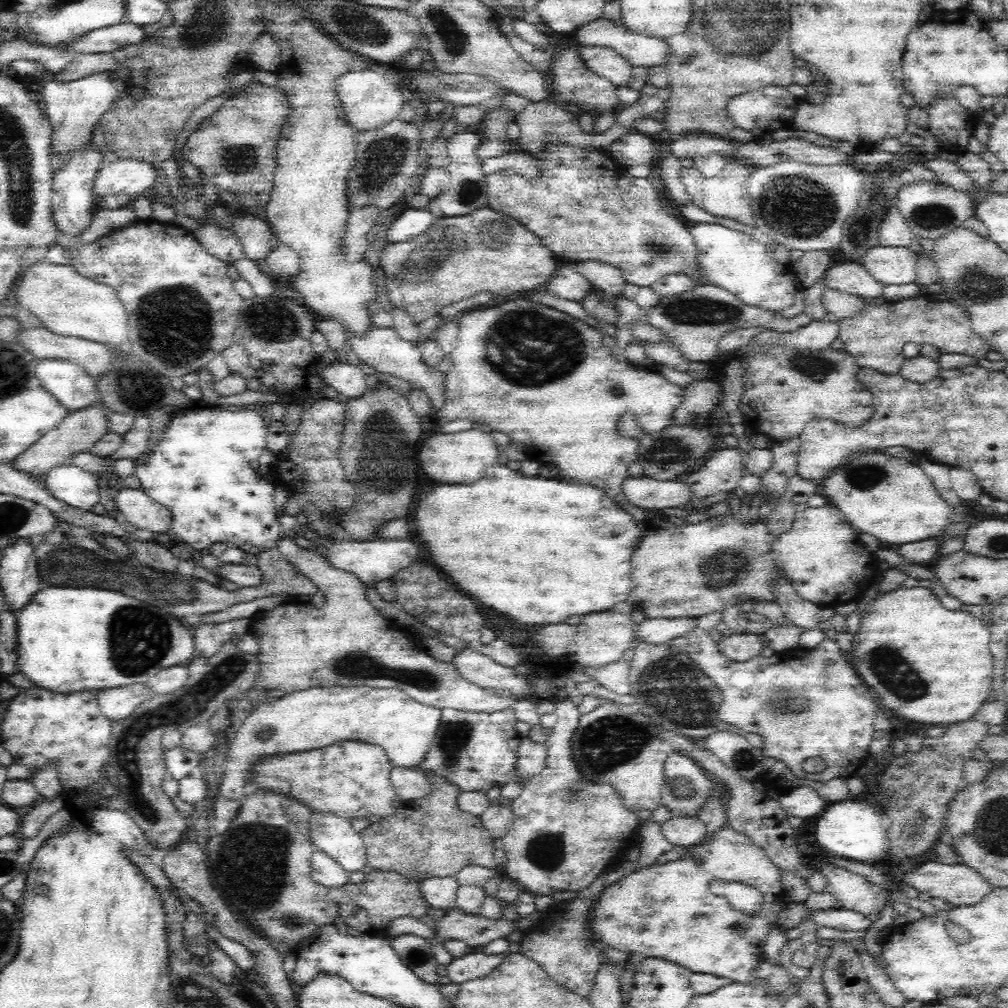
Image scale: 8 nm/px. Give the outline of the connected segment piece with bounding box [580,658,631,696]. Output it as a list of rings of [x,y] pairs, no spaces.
[[[628,658],[603,667],[584,667],[580,670],[589,677],[596,679],[600,686],[604,686],[610,692],[616,692],[622,696],[630,694]]]

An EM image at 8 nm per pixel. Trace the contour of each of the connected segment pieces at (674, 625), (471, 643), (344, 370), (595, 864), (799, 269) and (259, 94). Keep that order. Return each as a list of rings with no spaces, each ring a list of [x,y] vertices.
[[[647,618],[636,626],[635,638],[652,645],[666,644],[673,638],[685,637],[696,627],[696,618]]]
[[[424,564],[410,565],[390,580],[396,588],[396,601],[402,604],[402,608],[408,614],[412,614],[418,621],[433,628],[436,632],[464,640],[469,648],[474,648],[478,652],[486,648],[480,640],[480,630],[485,625],[484,618],[478,612],[474,600],[462,594],[461,591],[458,592],[454,584],[440,578],[434,568]]]
[[[335,362],[324,368],[322,376],[327,386],[332,386],[348,399],[358,398],[368,389],[366,372],[359,365]]]
[[[561,688],[550,690],[549,698],[555,706],[557,721],[547,735],[547,759],[545,767],[524,785],[520,798],[510,803],[513,821],[502,836],[503,852],[507,861],[500,868],[501,874],[516,883],[523,890],[536,895],[550,895],[554,892],[570,890],[576,892],[588,888],[600,874],[605,874],[623,861],[622,857],[636,846],[634,836],[639,829],[640,819],[636,813],[624,807],[623,800],[610,783],[594,783],[578,771],[572,757],[572,736],[581,714],[577,706]]]
[[[818,250],[803,254],[800,260],[793,261],[790,270],[795,273],[797,282],[804,287],[810,287],[828,270],[832,258],[828,251]]]
[[[252,81],[238,91],[234,91],[215,114],[199,124],[185,143],[181,156],[202,172],[202,175],[218,190],[228,190],[234,194],[245,192],[270,194],[274,185],[276,166],[278,166],[275,159],[277,140],[282,135],[281,128],[285,118],[290,116],[290,112],[292,107],[280,89]]]

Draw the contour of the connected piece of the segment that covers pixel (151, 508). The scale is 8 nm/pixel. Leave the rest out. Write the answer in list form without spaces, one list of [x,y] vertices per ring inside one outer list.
[[[123,488],[114,491],[112,496],[116,510],[121,514],[124,523],[134,529],[148,530],[152,532],[164,533],[171,530],[171,513],[162,505],[154,502],[142,489]]]

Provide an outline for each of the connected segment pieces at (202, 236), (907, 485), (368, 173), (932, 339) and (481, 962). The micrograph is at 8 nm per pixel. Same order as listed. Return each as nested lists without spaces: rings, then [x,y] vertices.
[[[204,224],[192,231],[193,236],[218,260],[232,265],[232,262],[244,257],[244,249],[240,241],[230,229],[219,227],[218,224]]]
[[[876,452],[862,453],[858,454],[858,456],[852,456],[852,458],[846,461],[839,469],[832,471],[830,476],[827,476],[822,480],[822,494],[824,494],[824,496],[828,498],[828,502],[841,513],[841,516],[844,517],[844,521],[848,522],[848,525],[850,525],[852,529],[857,530],[858,532],[871,534],[882,543],[888,543],[893,546],[916,543],[917,541],[927,540],[928,538],[940,538],[949,525],[952,525],[957,519],[962,517],[961,515],[958,515],[960,512],[959,508],[950,506],[945,500],[942,500],[942,497],[939,496],[939,492],[935,489],[934,483],[928,478],[924,469],[920,468],[919,465],[908,462],[904,456],[892,457],[885,453]]]
[[[394,119],[383,127],[371,131],[356,131],[355,161],[352,172],[348,174],[347,197],[350,207],[364,208],[368,204],[378,207],[381,211],[374,225],[387,230],[391,221],[396,220],[400,214],[407,209],[427,209],[430,202],[428,196],[424,202],[416,202],[420,197],[420,186],[422,178],[429,170],[430,164],[427,160],[427,148],[420,140],[420,127],[413,122]]]
[[[924,296],[914,300],[885,302],[881,305],[866,305],[854,317],[837,320],[838,338],[844,343],[843,350],[856,364],[885,375],[898,375],[905,357],[902,346],[906,342],[936,347],[941,353],[963,354],[971,357],[986,357],[991,348],[987,340],[980,338],[971,327],[966,309],[950,301],[929,300]]]
[[[468,953],[460,958],[455,958],[450,964],[447,964],[445,973],[451,982],[462,984],[486,976],[502,961],[503,956],[498,954]]]

